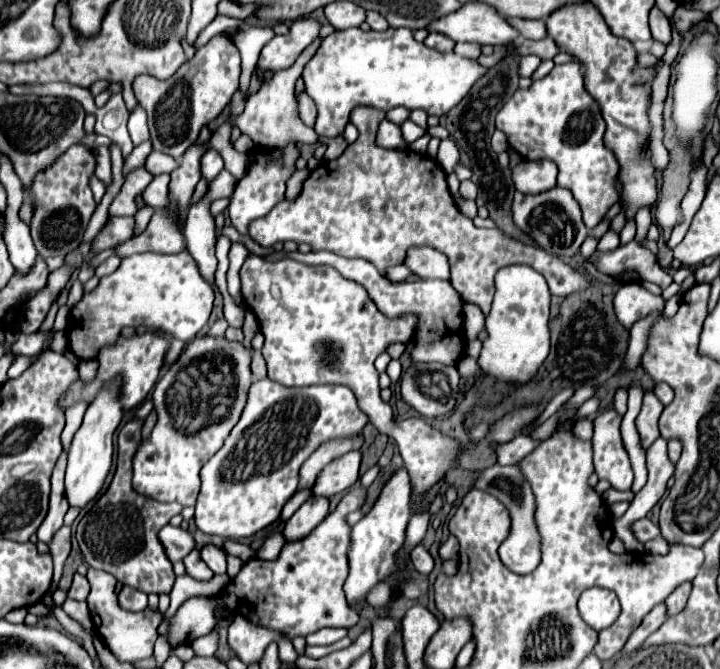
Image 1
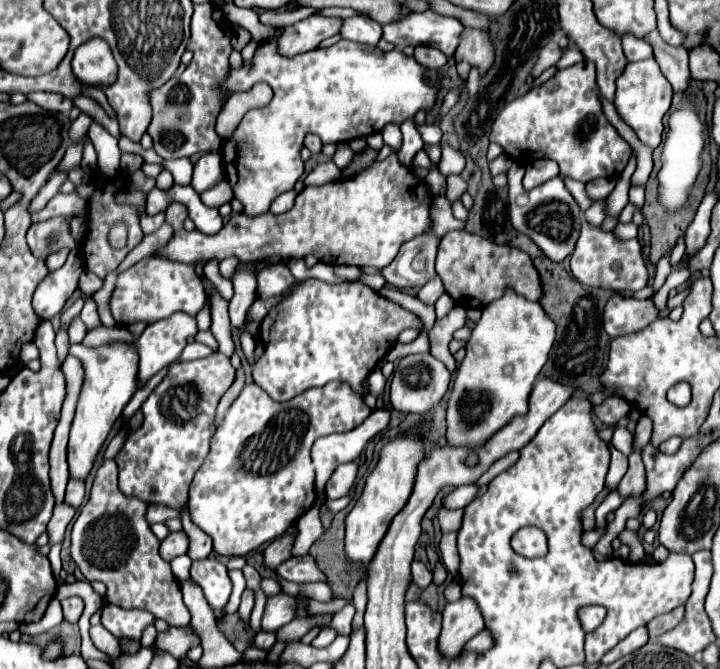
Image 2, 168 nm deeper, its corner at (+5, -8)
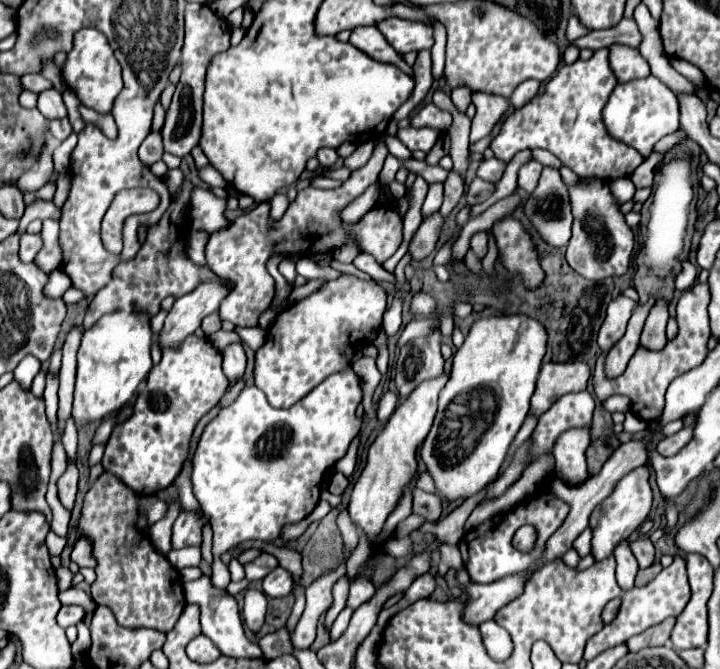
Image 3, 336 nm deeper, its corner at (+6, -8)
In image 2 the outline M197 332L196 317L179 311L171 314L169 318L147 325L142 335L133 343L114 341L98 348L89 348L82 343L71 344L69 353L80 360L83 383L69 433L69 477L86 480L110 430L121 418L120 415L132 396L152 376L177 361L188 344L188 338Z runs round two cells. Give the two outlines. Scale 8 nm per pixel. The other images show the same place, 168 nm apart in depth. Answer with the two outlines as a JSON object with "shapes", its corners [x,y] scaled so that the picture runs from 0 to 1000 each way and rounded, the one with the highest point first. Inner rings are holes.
{"shapes":[[[[251,465],[242,466],[235,475],[226,475],[226,478],[204,486],[197,501],[185,511],[193,531],[193,575],[201,575],[211,562],[246,540],[261,514],[261,505],[272,501],[274,496],[276,495],[272,474]]],[[[169,510],[136,520],[124,520],[114,513],[99,514],[96,528],[111,538],[115,572],[96,647],[93,691],[96,713],[118,719],[158,632],[168,625],[172,610],[193,583],[193,531],[186,513]]]]}

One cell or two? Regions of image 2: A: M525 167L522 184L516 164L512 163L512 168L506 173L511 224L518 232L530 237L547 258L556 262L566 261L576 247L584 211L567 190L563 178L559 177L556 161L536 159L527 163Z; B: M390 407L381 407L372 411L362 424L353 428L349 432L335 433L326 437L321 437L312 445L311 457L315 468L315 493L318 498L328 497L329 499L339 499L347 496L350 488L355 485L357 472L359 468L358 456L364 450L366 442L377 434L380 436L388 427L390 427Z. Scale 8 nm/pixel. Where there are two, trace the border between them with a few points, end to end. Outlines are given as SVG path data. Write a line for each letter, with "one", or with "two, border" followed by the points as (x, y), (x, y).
A: two, border (558, 176), (552, 176), (544, 183), (532, 189), (526, 190), (522, 184)
B: two, border (357, 462), (354, 460), (344, 462), (331, 474), (324, 486), (325, 496)

